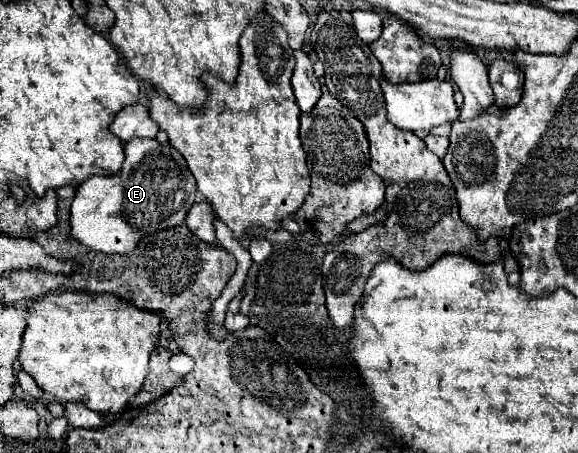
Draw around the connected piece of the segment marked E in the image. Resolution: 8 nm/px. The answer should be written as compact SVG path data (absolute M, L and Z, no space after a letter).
M134 137L124 145L124 153L126 161L120 173L112 177L92 177L84 181L76 191L76 199L72 201L70 233L88 249L118 255L132 253L132 249L138 247L138 239L168 227L182 225L188 209L196 203L196 181L188 171L184 157L180 157L176 149L172 149L170 145L160 145L156 139Z

